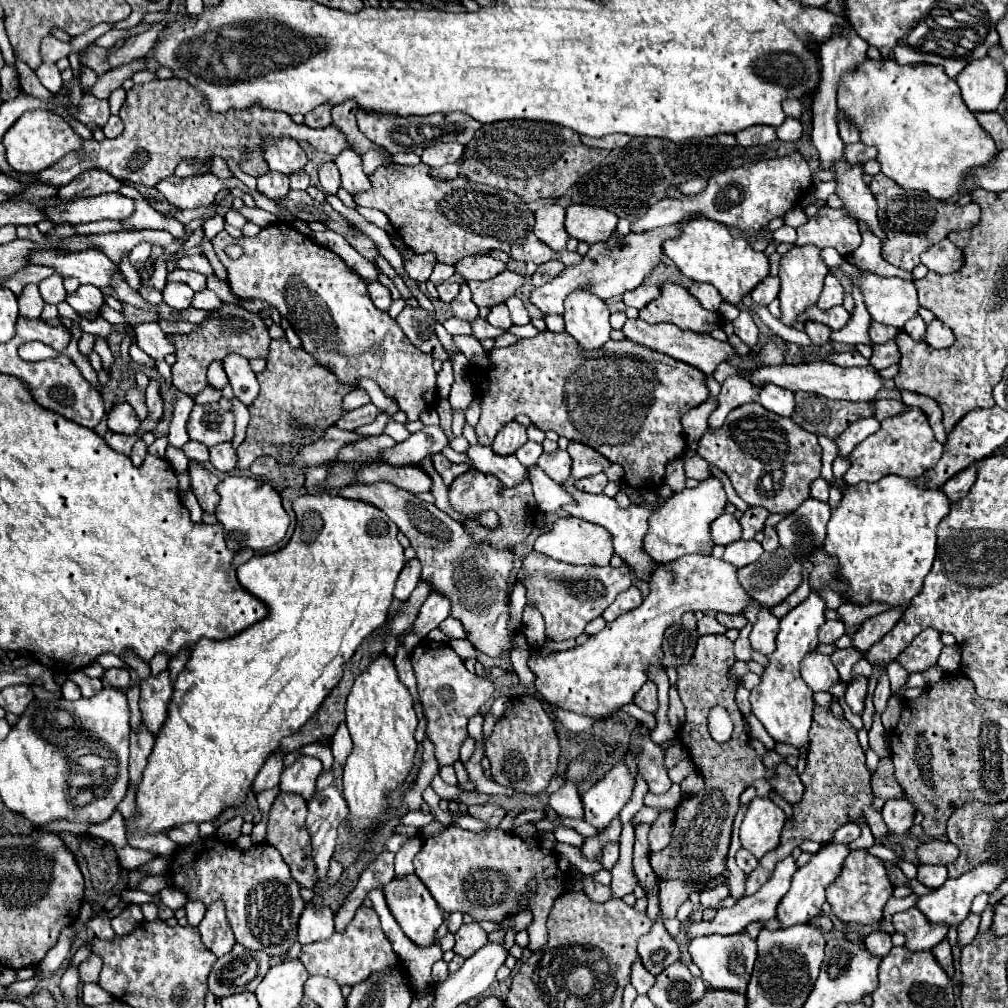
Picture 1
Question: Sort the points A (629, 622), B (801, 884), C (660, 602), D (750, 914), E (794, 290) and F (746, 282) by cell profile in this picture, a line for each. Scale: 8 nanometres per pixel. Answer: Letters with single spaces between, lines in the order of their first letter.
A C
B
D
E
F

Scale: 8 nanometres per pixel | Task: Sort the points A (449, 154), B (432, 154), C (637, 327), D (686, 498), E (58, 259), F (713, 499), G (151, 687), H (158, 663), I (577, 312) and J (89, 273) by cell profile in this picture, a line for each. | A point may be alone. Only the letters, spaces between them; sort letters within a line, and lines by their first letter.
A B
C
D F
E J
G
H
I

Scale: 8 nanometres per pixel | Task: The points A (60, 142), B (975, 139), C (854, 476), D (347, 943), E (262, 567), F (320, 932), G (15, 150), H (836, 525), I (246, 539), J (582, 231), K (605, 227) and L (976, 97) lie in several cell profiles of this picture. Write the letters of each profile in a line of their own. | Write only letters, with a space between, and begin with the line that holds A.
A G
B
C
D
E
F
H
I
J K
L

